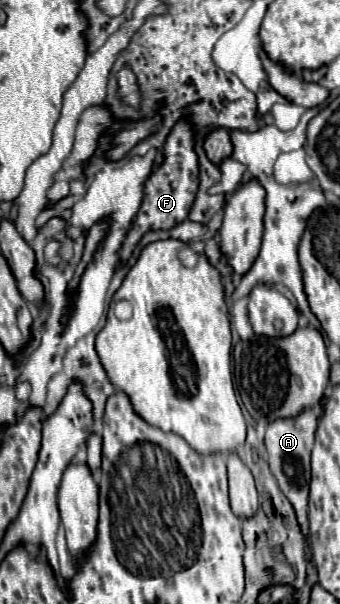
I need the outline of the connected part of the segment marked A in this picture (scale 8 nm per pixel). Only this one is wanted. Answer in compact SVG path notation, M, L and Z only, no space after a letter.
M306 409L292 419L276 419L266 429L266 449L268 449L270 471L274 473L282 493L292 503L304 537L308 537L306 507L308 507L308 489L310 489L310 451L314 445L314 433L316 433L316 415L312 409Z

